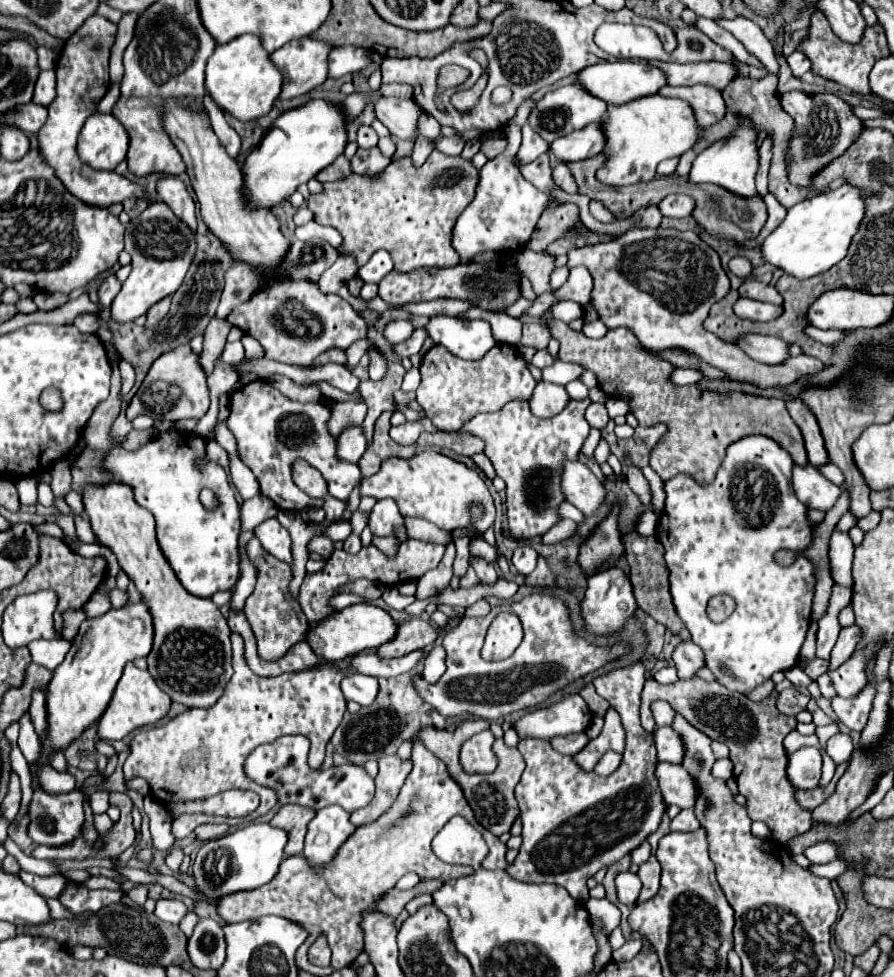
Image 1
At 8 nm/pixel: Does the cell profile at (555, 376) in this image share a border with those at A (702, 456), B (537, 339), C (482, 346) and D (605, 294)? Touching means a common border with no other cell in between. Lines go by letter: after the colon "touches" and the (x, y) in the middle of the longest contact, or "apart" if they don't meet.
A: touches (574, 362)
B: apart
C: apart
D: apart

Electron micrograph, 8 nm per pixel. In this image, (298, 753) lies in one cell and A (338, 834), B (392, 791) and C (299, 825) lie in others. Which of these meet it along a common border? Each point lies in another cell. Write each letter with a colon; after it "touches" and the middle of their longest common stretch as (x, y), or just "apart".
A: touches (338, 806)
B: touches (370, 799)
C: touches (298, 804)

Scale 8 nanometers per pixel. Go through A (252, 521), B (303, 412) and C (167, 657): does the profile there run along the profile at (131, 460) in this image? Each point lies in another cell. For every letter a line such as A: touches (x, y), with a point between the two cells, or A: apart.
A: touches (239, 519)
B: apart
C: touches (158, 541)

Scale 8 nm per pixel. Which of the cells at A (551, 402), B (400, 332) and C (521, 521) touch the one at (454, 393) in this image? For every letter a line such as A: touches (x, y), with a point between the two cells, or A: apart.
A: touches (533, 390)
B: apart
C: touches (491, 411)

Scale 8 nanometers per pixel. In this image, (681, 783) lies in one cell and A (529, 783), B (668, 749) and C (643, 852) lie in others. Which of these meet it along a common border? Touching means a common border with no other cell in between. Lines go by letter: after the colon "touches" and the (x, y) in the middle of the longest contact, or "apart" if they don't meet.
A: touches (659, 786)
B: touches (669, 762)
C: apart

